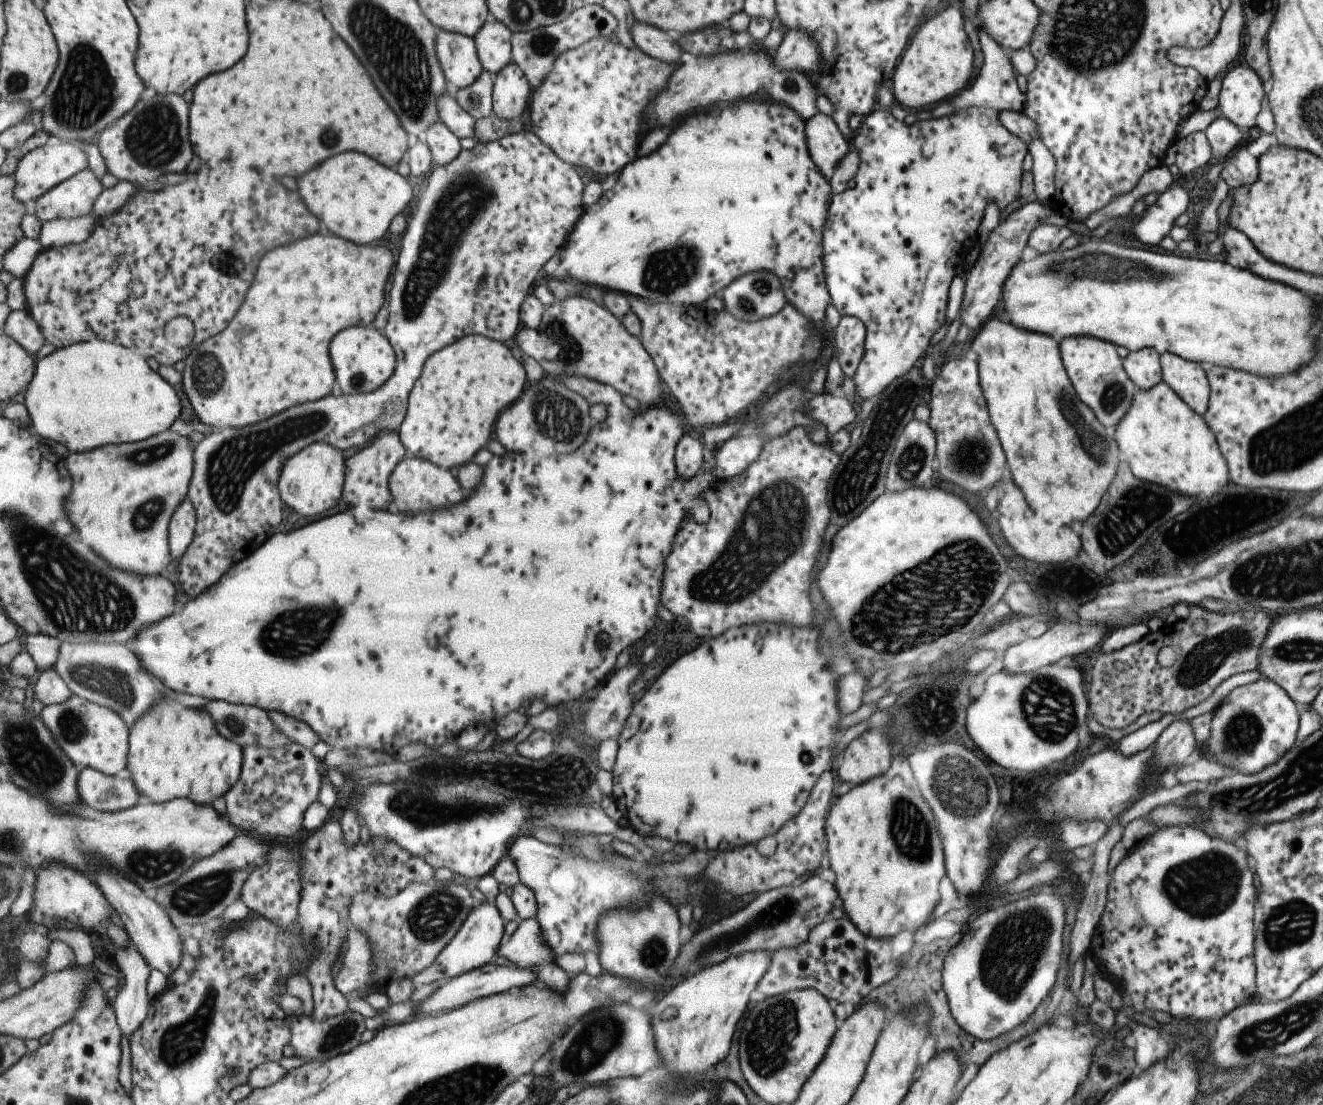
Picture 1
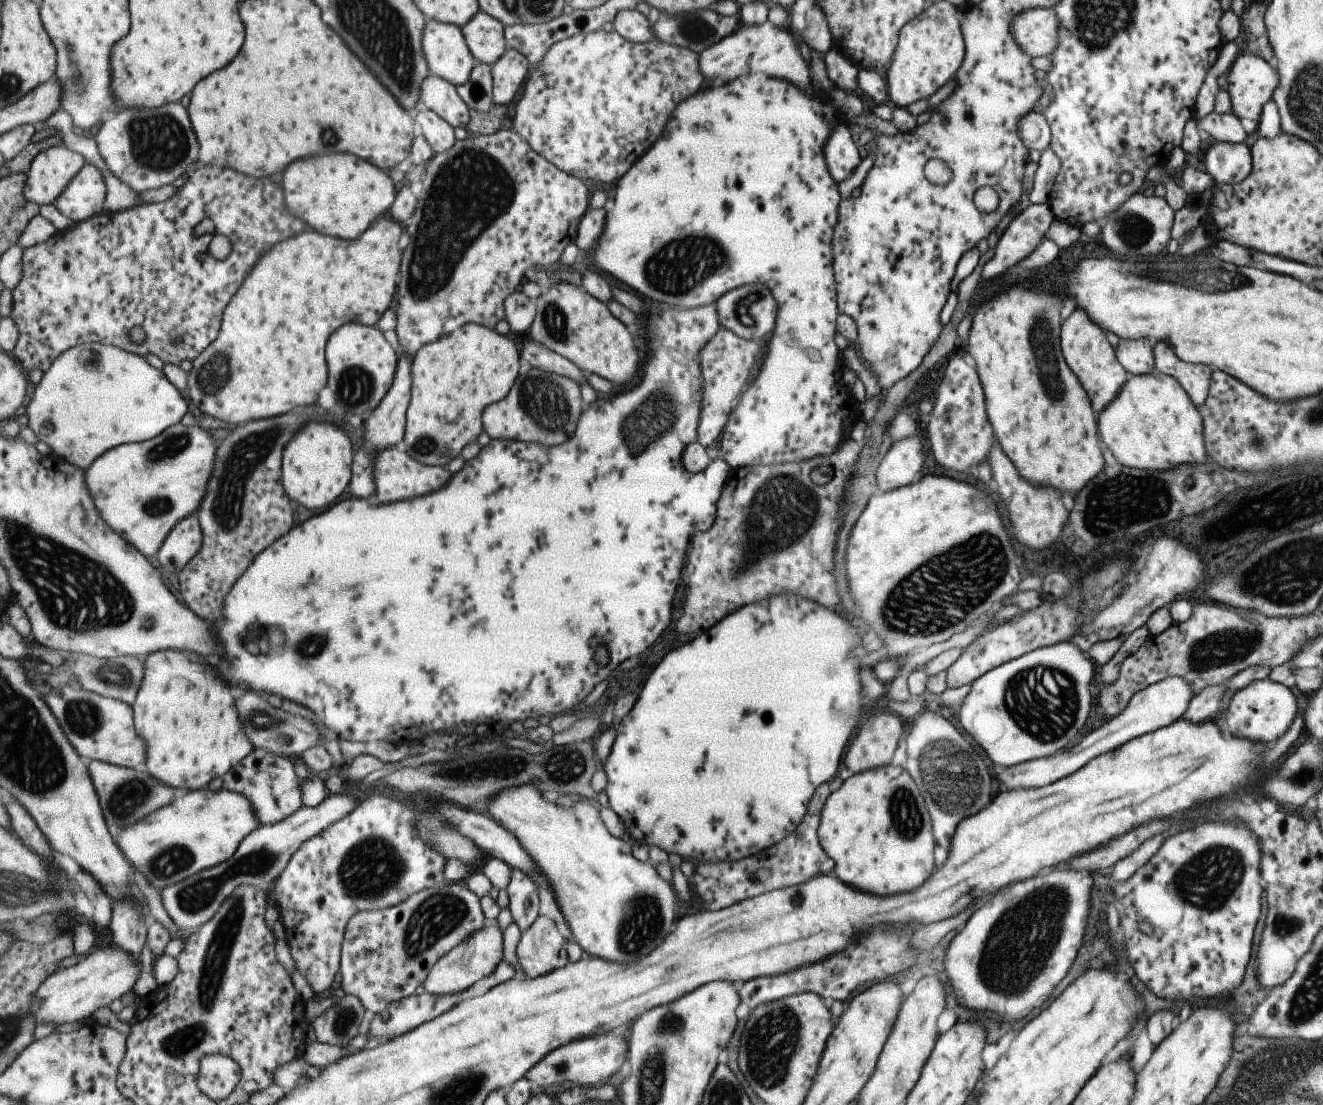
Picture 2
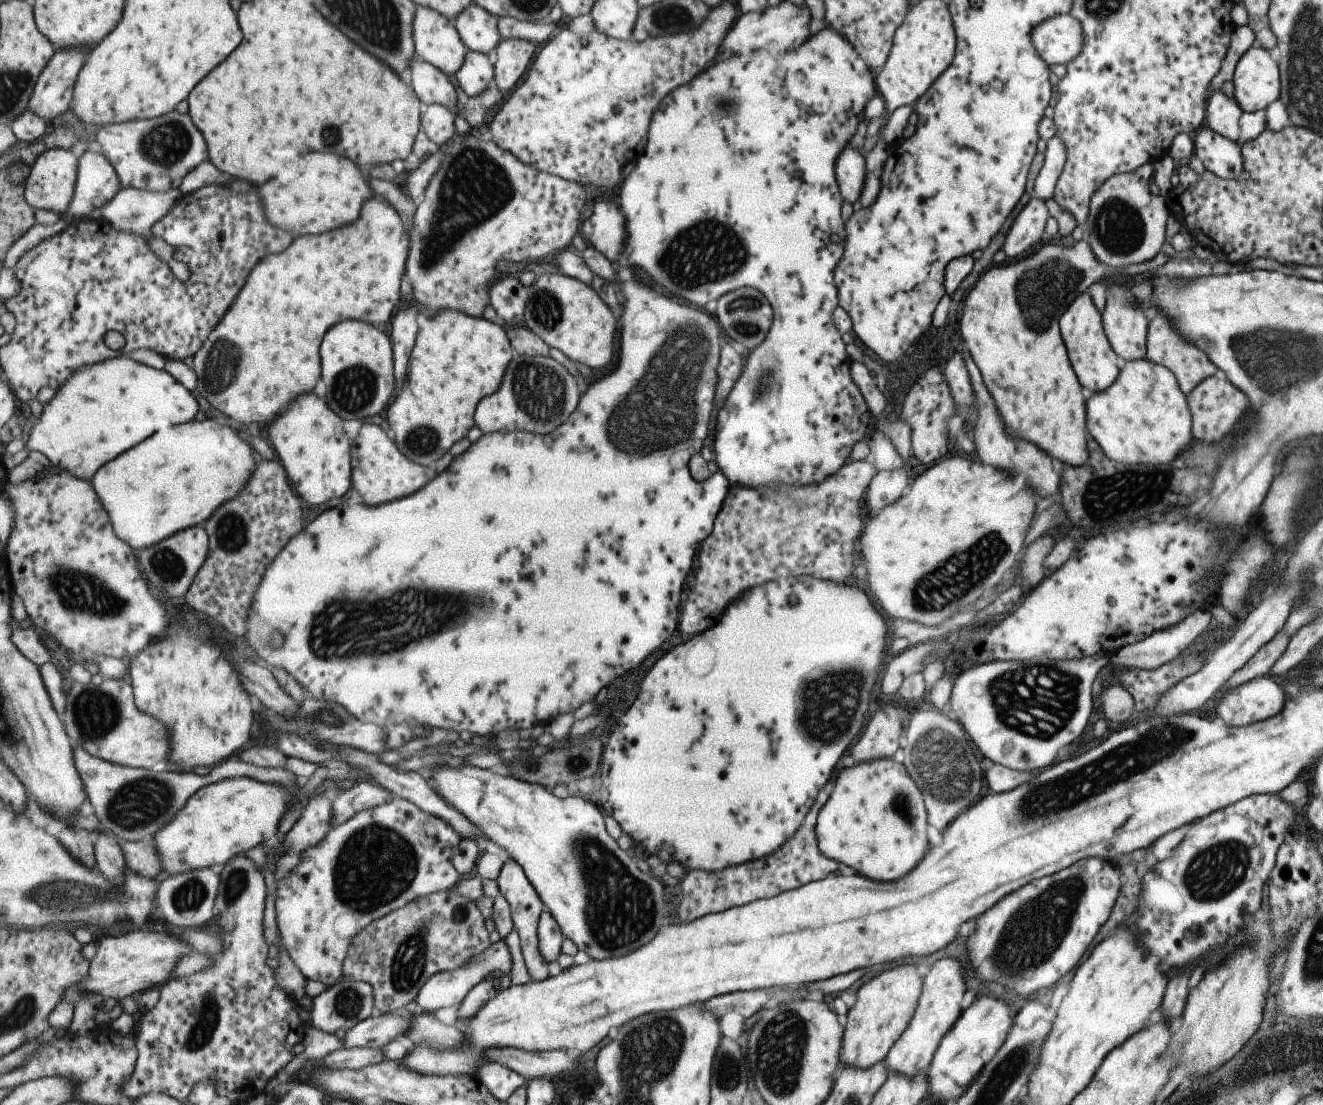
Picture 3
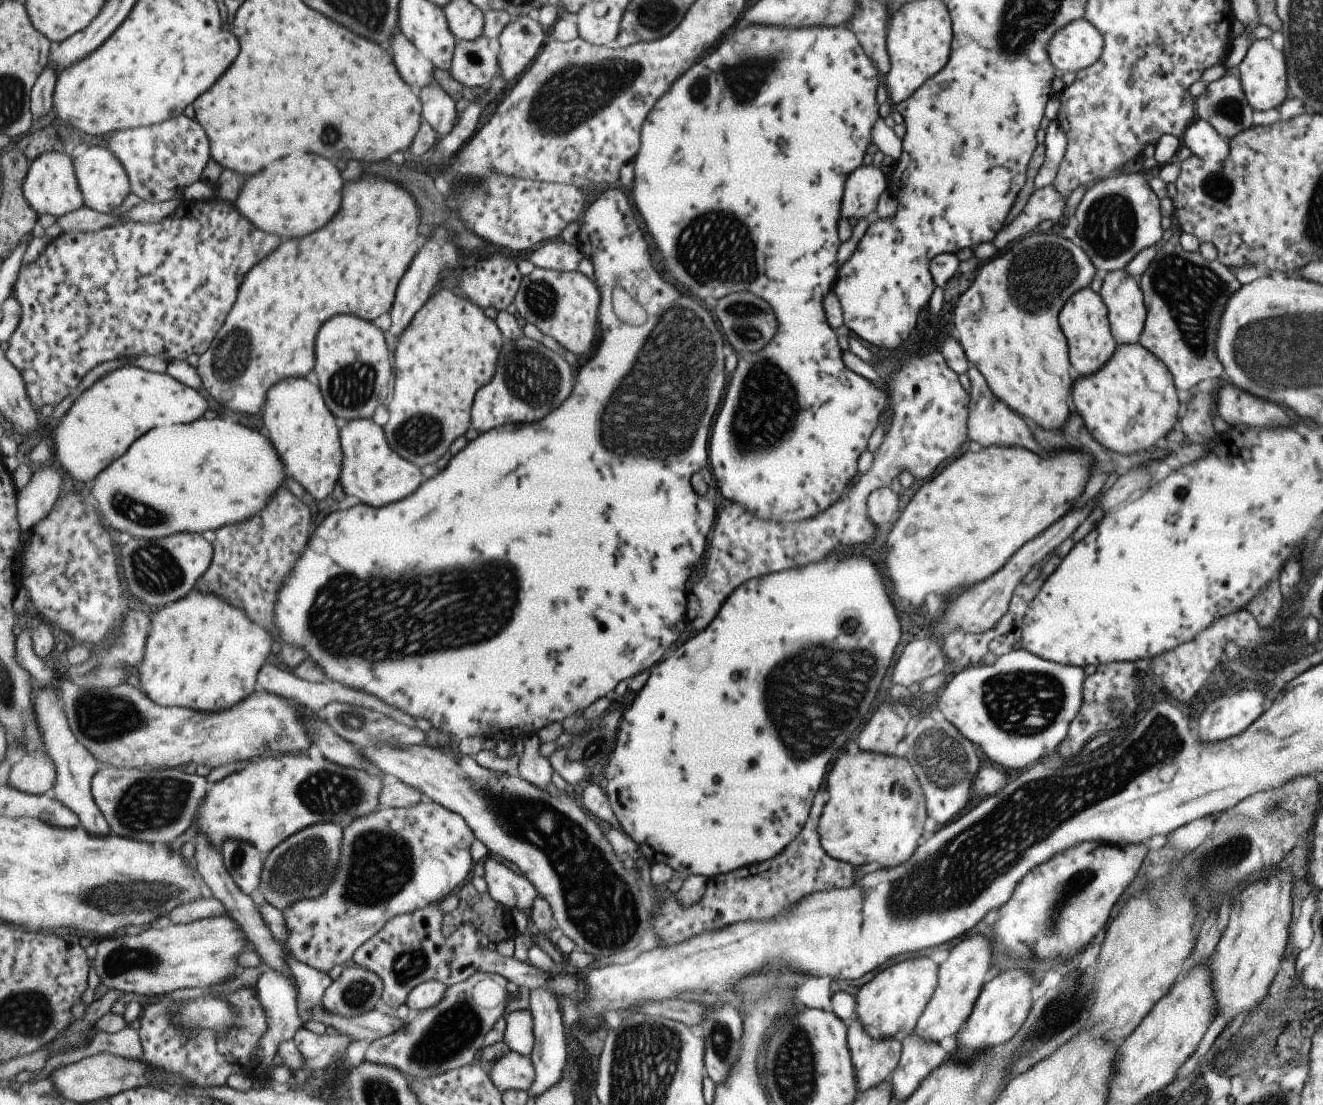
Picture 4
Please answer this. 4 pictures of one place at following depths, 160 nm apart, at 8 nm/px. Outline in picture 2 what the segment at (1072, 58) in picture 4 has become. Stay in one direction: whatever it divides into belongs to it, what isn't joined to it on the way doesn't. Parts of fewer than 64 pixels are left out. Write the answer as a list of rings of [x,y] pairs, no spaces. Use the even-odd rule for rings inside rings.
[[[1029,9],[1014,16],[1010,31],[1028,57],[1049,58],[1058,45],[1058,28],[1053,9]]]

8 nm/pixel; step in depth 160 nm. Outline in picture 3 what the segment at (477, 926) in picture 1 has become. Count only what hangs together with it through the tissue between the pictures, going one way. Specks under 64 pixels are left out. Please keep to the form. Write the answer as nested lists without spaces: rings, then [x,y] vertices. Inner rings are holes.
[[[500,940],[491,944],[483,954],[475,956],[471,962],[465,962],[461,968],[457,970],[449,970],[448,972],[439,972],[432,977],[430,981],[423,986],[419,997],[415,1003],[424,1013],[435,1012],[439,1008],[445,1008],[446,1006],[453,1006],[453,1004],[461,1004],[467,994],[479,984],[483,982],[485,978],[491,977],[492,975],[508,974],[511,977],[511,968],[513,968],[513,959],[511,958],[511,952],[507,942]]]

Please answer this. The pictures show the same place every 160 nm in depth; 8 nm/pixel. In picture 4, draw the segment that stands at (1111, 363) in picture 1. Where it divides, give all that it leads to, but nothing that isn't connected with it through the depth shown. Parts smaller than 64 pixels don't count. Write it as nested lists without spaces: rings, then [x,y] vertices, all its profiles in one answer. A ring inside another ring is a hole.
[[[1087,285],[1076,290],[1061,307],[1059,328],[1063,330],[1068,346],[1068,361],[1074,377],[1095,372],[1115,350],[1116,340],[1110,331],[1106,306],[1098,293]]]

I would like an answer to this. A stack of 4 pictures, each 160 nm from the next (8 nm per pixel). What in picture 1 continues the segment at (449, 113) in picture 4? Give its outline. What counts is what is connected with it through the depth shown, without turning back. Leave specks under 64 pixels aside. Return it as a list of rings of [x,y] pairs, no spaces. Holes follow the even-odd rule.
[[[442,121],[435,122],[423,137],[429,146],[433,162],[438,166],[447,166],[461,156],[461,140]]]

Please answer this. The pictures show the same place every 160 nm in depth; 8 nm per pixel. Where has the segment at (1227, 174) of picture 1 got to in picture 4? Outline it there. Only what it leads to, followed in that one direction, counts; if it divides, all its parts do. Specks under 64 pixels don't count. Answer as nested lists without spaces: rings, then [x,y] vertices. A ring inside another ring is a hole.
[[[1193,119],[1184,128],[1181,140],[1207,168],[1219,168],[1229,152],[1227,139],[1203,119]]]

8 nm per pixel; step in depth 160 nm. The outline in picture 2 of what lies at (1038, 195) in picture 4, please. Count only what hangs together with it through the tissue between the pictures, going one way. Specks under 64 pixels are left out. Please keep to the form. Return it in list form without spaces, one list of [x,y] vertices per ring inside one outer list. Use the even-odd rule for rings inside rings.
[[[1029,203],[1017,215],[1015,215],[1003,228],[1003,232],[995,245],[993,256],[982,266],[981,276],[991,283],[995,282],[996,276],[1011,266],[1029,256],[1033,249],[1044,238],[1044,234],[1050,227],[1050,222],[1055,220],[1048,203]]]

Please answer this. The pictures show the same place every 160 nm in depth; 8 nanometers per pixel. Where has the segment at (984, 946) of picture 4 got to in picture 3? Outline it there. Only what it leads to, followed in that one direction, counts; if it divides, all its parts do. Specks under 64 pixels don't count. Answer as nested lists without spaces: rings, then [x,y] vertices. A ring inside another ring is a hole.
[[[943,958],[943,960],[937,960],[935,964],[930,966],[929,972],[922,980],[922,989],[915,1012],[883,1060],[890,1072],[889,1075],[901,1073],[912,1077],[930,1065],[933,1053],[939,1042],[942,1041],[943,1035],[953,1026],[962,1013],[961,998],[969,986],[965,976],[970,975],[965,974],[963,970],[965,968],[961,968],[961,964],[955,958]]]

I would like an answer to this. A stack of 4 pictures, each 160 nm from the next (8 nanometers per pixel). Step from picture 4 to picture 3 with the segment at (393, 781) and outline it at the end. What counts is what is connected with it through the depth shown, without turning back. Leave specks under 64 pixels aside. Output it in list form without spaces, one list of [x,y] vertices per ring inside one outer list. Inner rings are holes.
[[[360,782],[351,784],[346,789],[342,789],[334,798],[333,802],[333,829],[347,820],[351,820],[363,810],[382,806],[391,802],[395,797],[394,793],[387,788],[373,782]]]

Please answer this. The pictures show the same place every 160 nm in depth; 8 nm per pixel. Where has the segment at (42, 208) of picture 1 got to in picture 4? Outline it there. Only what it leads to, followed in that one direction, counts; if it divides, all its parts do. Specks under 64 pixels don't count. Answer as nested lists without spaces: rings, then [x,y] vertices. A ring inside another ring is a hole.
[[[94,146],[81,149],[75,154],[74,163],[79,186],[86,198],[85,206],[102,213],[111,213],[127,200],[131,192],[133,193],[131,179],[126,168],[110,148]]]

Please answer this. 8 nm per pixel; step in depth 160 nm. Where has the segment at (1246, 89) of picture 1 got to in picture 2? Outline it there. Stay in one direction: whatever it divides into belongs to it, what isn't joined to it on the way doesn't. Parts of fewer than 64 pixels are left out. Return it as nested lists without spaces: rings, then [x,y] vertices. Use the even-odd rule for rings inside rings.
[[[1239,55],[1225,74],[1231,113],[1238,119],[1257,122],[1262,106],[1270,100],[1278,76],[1272,65],[1259,55]]]

